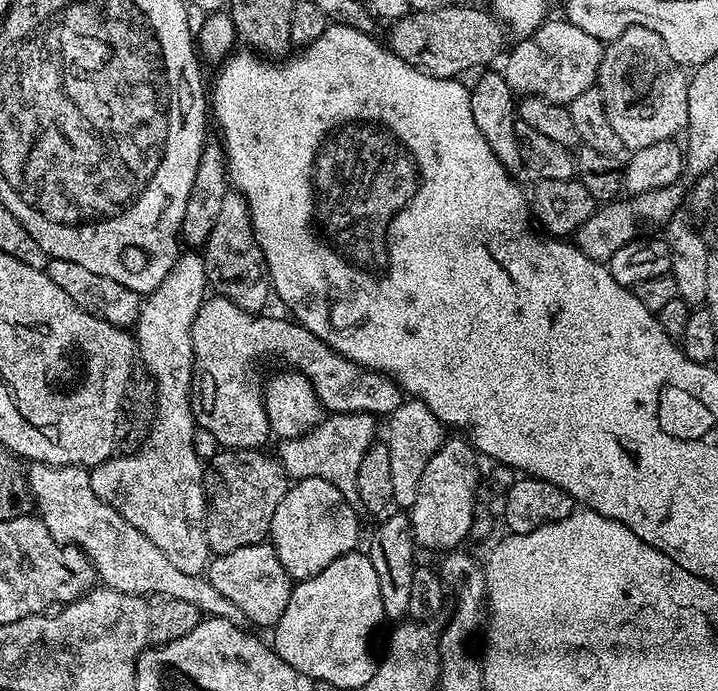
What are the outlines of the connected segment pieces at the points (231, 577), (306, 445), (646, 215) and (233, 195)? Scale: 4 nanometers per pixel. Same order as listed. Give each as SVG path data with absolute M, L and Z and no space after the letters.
M271 543L254 546L238 546L238 550L221 552L209 559L206 578L238 610L242 610L245 621L250 625L271 629L281 618L282 610L286 610L286 602L290 602L292 577L286 574L282 562L278 562L278 554Z
M371 412L329 415L321 419L315 428L305 432L303 436L295 436L292 440L280 440L278 459L284 465L284 471L293 481L317 476L338 486L338 490L342 490L345 498L355 501L357 499L358 468L368 448L377 439L376 424L378 424L377 417Z
M669 186L650 190L649 192L637 192L629 195L628 200L616 198L609 203L601 203L586 222L574 234L574 243L580 248L582 254L586 254L591 260L606 262L621 246L626 246L626 242L637 239L647 228L656 228L667 225L669 218L675 212L681 211L682 192L679 187Z
M229 190L222 199L222 208L218 213L218 218L214 222L214 228L210 230L209 238L202 247L204 257L204 273L208 279L208 288L217 296L225 296L234 306L238 306L244 312L253 314L263 313L264 307L270 300L270 288L266 283L266 265L264 255L260 252L260 247L256 241L256 235L252 229L252 211L243 196L235 190Z

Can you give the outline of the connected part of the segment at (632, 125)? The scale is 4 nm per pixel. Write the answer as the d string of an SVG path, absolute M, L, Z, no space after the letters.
M630 26L618 34L618 38L604 44L604 53L596 71L595 87L600 89L604 99L606 118L610 122L610 130L618 134L625 149L635 150L642 146L654 146L654 142L672 140L683 133L688 126L688 81L684 76L685 69L670 58L666 44L658 34L654 34L646 26Z

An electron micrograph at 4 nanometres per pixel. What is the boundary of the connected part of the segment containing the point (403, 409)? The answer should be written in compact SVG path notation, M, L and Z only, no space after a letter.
M408 398L400 403L391 416L387 417L386 424L386 445L389 450L393 486L392 499L401 509L408 510L411 509L416 497L418 482L422 478L422 470L426 470L426 462L430 462L434 453L444 445L446 425L418 398Z

